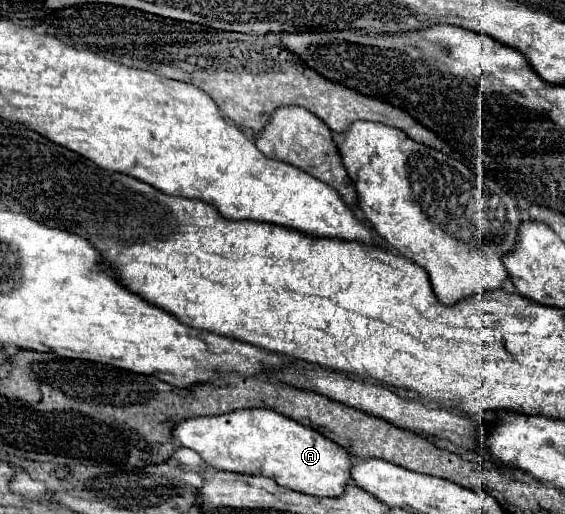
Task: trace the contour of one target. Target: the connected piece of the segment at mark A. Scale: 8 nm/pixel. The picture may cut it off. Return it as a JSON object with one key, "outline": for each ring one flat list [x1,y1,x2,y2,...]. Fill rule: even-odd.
{"outline":[[266,408,188,418,188,422,180,422,174,428,172,436,182,446,196,450,214,470,274,478,280,486,310,496,338,498,352,480,352,456,342,446,330,442,316,430]]}

